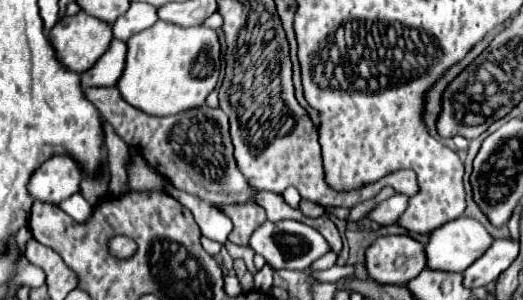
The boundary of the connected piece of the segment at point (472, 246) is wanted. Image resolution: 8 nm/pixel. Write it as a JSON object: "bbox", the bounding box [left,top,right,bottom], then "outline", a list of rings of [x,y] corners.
{"bbox":[425,217,493,271],"outline":[[[459,217],[435,229],[431,233],[429,243],[425,245],[427,251],[427,267],[435,267],[439,271],[465,271],[473,261],[477,261],[493,243],[493,237],[487,229],[473,217]]]}

